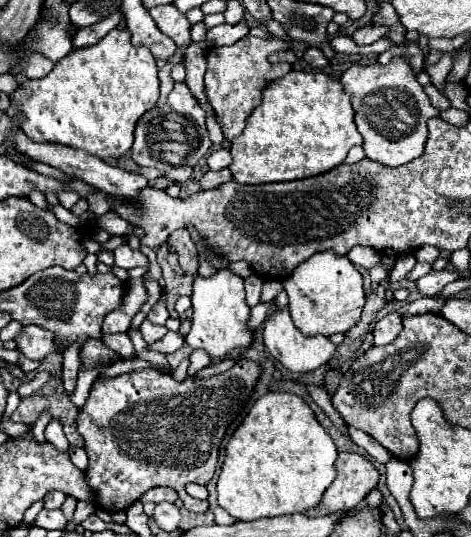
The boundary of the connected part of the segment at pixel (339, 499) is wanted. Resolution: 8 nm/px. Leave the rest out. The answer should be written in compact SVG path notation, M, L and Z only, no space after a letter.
M340 452L336 460L338 476L326 488L322 502L308 510L308 516L326 516L356 508L378 484L378 470L360 454Z

